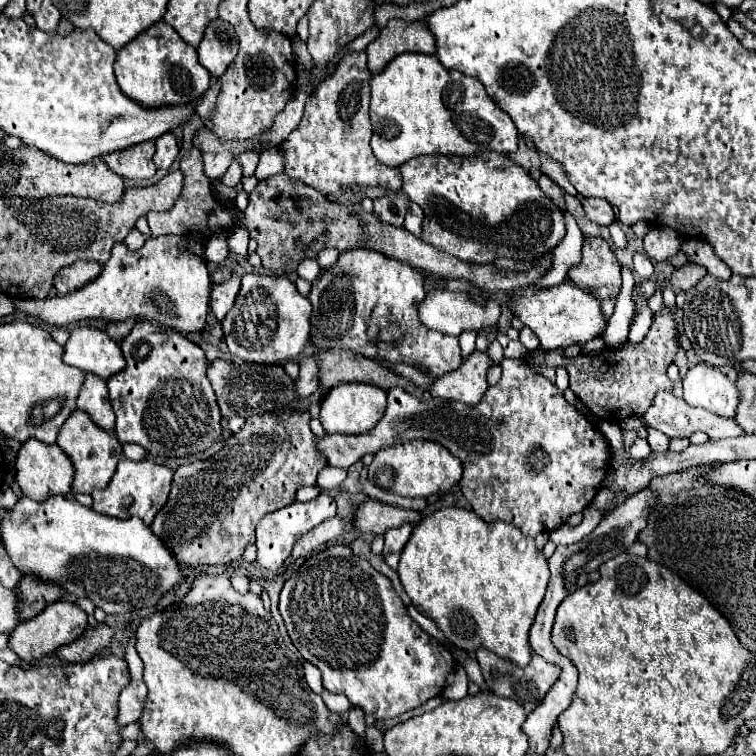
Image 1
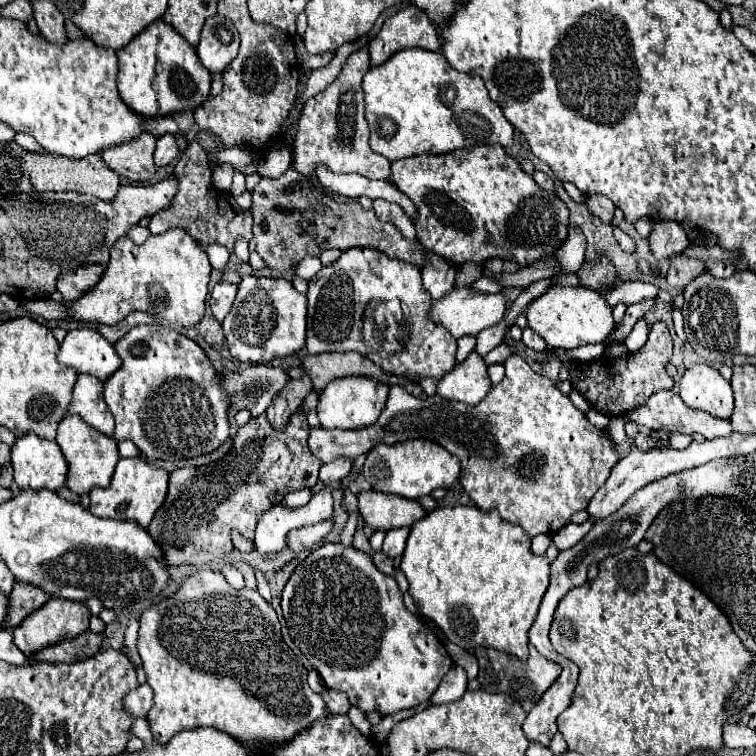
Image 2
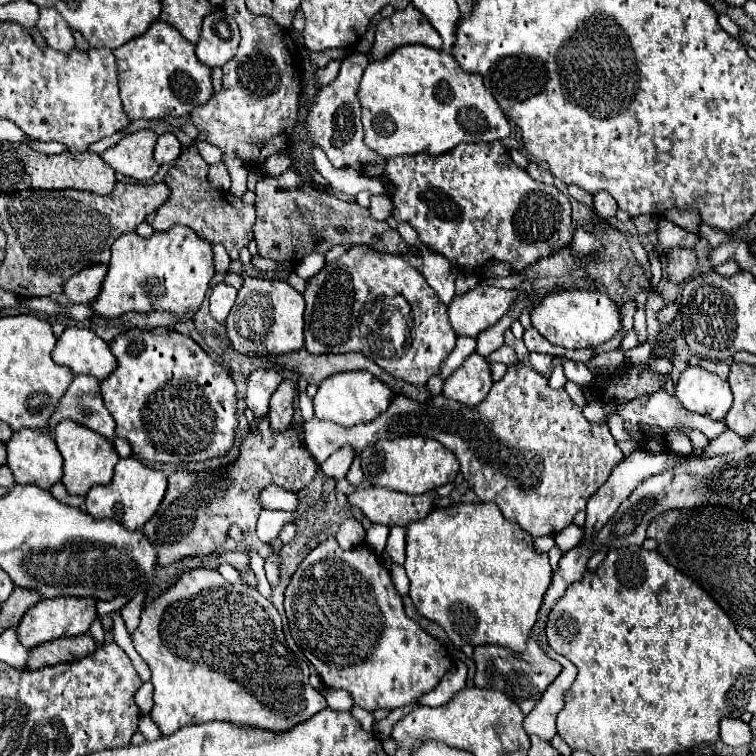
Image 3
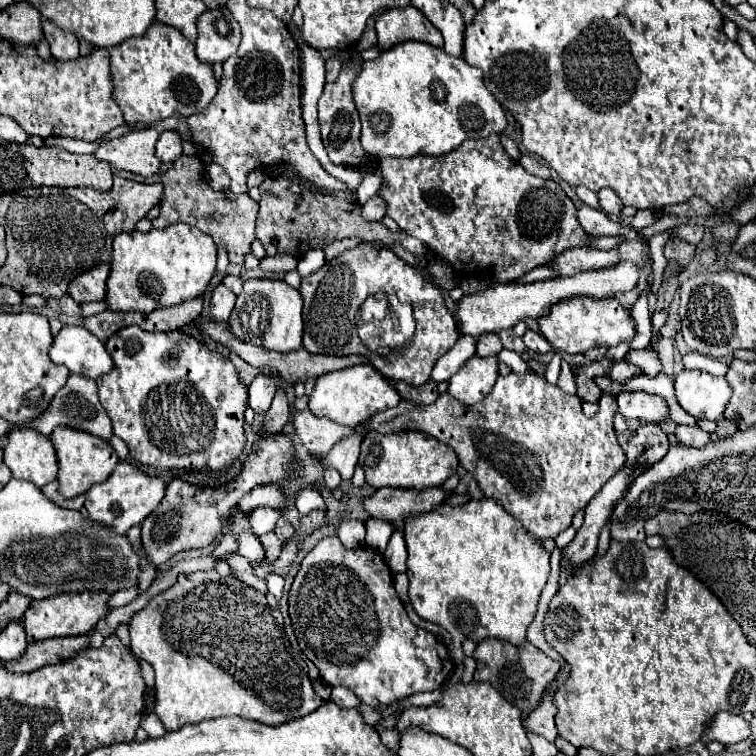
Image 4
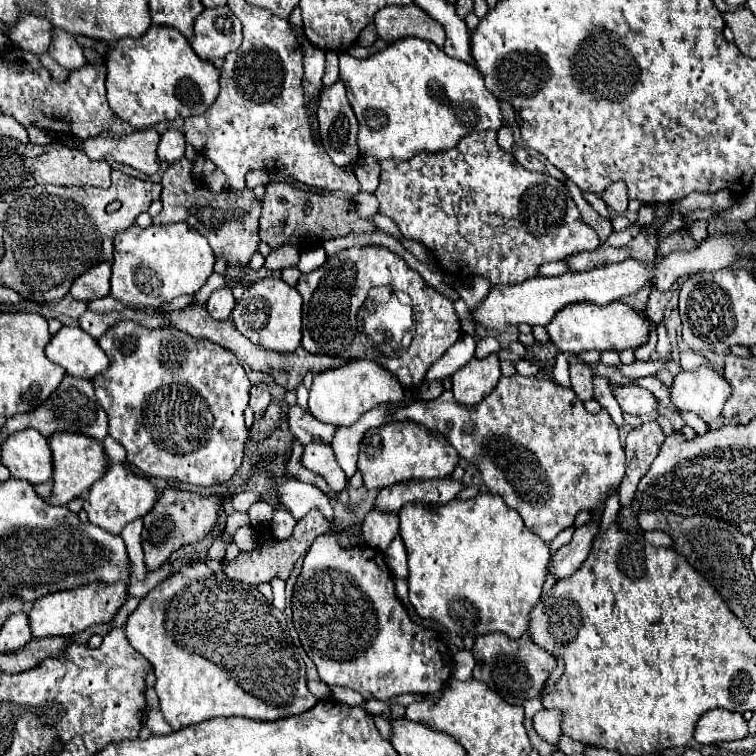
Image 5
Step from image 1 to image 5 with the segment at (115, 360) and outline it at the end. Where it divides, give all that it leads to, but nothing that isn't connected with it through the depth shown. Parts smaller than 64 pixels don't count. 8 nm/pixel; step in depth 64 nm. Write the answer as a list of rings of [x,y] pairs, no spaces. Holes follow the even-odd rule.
[[[62,326],[46,344],[44,352],[48,360],[62,366],[74,378],[92,380],[110,364],[96,338],[78,326]]]

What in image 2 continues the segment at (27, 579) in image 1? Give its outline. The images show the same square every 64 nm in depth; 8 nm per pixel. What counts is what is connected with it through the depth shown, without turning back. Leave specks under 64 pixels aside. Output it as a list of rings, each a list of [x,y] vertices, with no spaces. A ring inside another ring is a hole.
[[[16,582],[14,590],[10,594],[10,608],[6,612],[6,624],[2,624],[2,626],[16,628],[28,614],[38,610],[48,598],[50,598],[50,594],[42,592],[40,588],[36,588],[32,584]]]

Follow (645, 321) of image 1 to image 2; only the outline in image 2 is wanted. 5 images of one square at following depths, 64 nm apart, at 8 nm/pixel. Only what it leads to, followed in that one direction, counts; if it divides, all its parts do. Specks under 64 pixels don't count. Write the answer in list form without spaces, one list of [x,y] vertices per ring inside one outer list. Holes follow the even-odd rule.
[[[640,318],[636,322],[636,326],[632,328],[632,332],[628,334],[628,338],[624,340],[624,344],[628,346],[630,352],[636,352],[636,350],[640,350],[646,344],[646,340],[648,340],[648,326],[646,326],[644,318]]]

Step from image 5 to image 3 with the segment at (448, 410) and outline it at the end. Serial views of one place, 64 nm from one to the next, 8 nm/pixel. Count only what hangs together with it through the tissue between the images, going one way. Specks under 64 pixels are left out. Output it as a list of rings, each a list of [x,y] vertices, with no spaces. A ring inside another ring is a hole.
[[[524,364],[510,366],[506,376],[500,382],[494,382],[490,394],[478,406],[466,406],[446,396],[434,396],[424,404],[408,400],[404,396],[396,396],[390,408],[370,424],[356,424],[354,428],[342,428],[340,424],[330,424],[326,420],[312,418],[312,420],[304,420],[302,430],[304,430],[306,448],[318,462],[324,462],[332,452],[336,452],[344,444],[354,446],[356,454],[360,454],[362,448],[366,448],[366,444],[374,442],[376,438],[400,438],[400,436],[434,438],[456,454],[464,480],[470,482],[476,496],[482,502],[496,502],[502,514],[506,516],[506,520],[518,522],[522,530],[526,530],[534,538],[546,534],[554,536],[560,530],[564,530],[572,522],[576,512],[586,508],[590,496],[596,494],[596,490],[608,480],[612,468],[624,460],[624,454],[616,446],[616,440],[612,438],[606,422],[602,424],[588,422],[582,410],[570,400],[566,390],[550,388],[548,380],[542,374],[538,374],[536,370]]]

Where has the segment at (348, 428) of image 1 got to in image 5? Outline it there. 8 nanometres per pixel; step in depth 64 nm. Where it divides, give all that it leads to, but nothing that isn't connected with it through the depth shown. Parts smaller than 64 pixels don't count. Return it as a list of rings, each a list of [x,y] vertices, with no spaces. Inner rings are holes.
[[[350,360],[342,368],[330,368],[326,372],[314,374],[314,384],[310,388],[310,412],[314,418],[334,426],[352,426],[364,412],[378,404],[402,402],[404,388],[398,384],[396,376],[390,376],[386,368],[378,366],[374,360]]]

